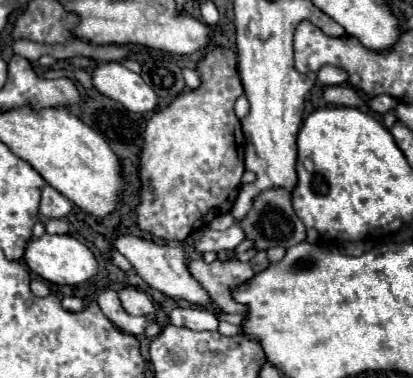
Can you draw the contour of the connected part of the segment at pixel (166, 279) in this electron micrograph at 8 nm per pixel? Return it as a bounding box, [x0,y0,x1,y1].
[112,235,208,305]

